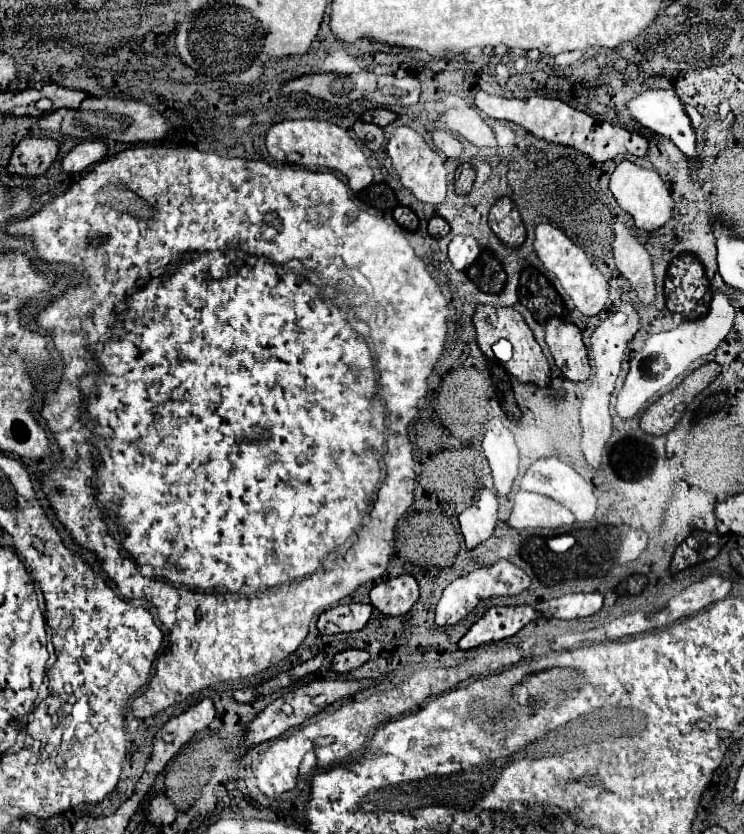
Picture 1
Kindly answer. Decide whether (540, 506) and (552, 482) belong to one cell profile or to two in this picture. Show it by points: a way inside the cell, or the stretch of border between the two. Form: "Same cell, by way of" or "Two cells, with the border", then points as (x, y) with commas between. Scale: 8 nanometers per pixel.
Two cells, with the border (540, 495), (551, 497), (552, 499), (554, 499), (554, 501), (561, 503), (562, 505), (564, 505), (564, 507), (567, 507), (574, 514), (574, 517)

